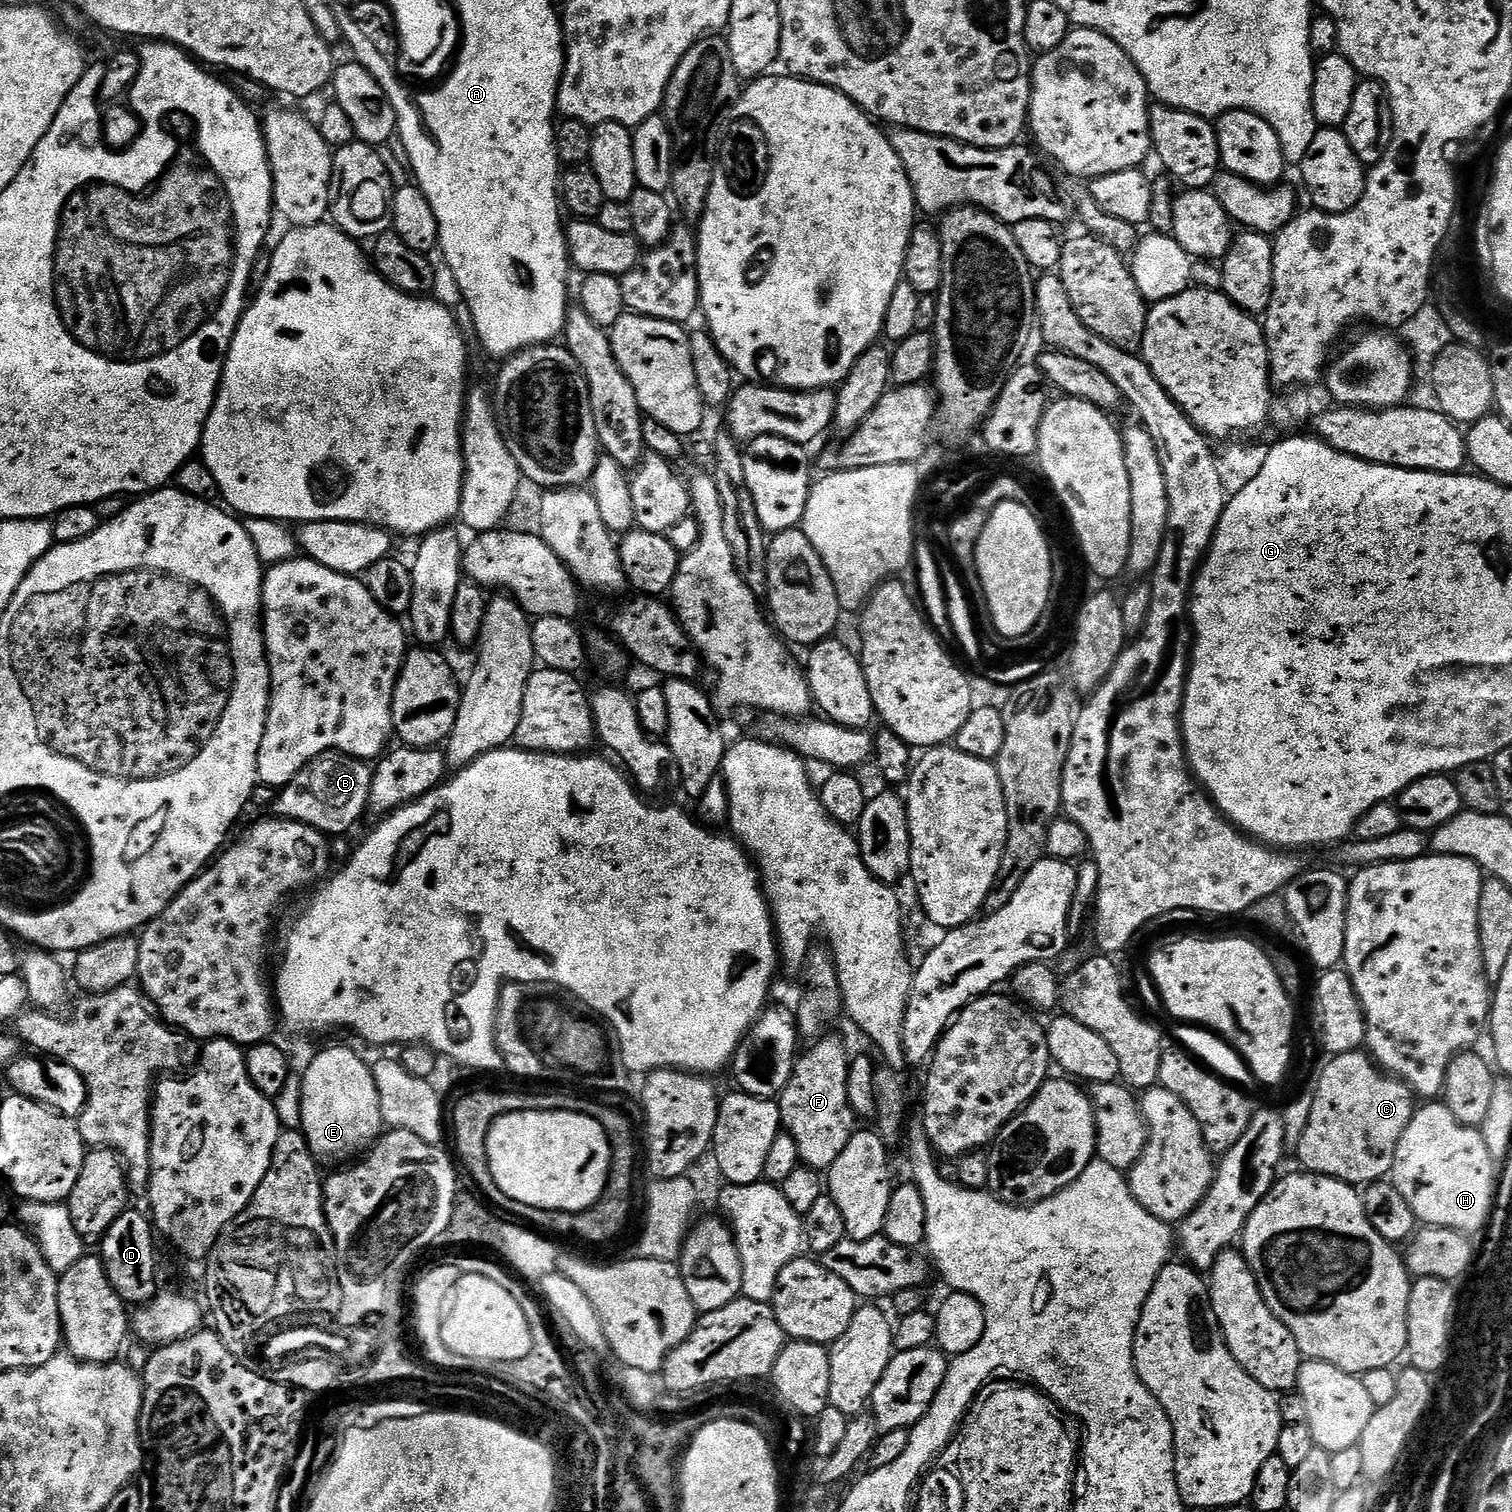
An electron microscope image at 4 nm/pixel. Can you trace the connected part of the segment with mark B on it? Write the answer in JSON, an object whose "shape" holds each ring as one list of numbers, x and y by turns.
{"shape":[[323,752,321,756,311,760,285,788,279,789,277,800,271,804,271,811,281,820,302,822,306,826,317,828,329,838,335,838,343,832,350,831,363,816,366,816,372,793,373,771,373,765,367,760,347,756,344,752]]}

